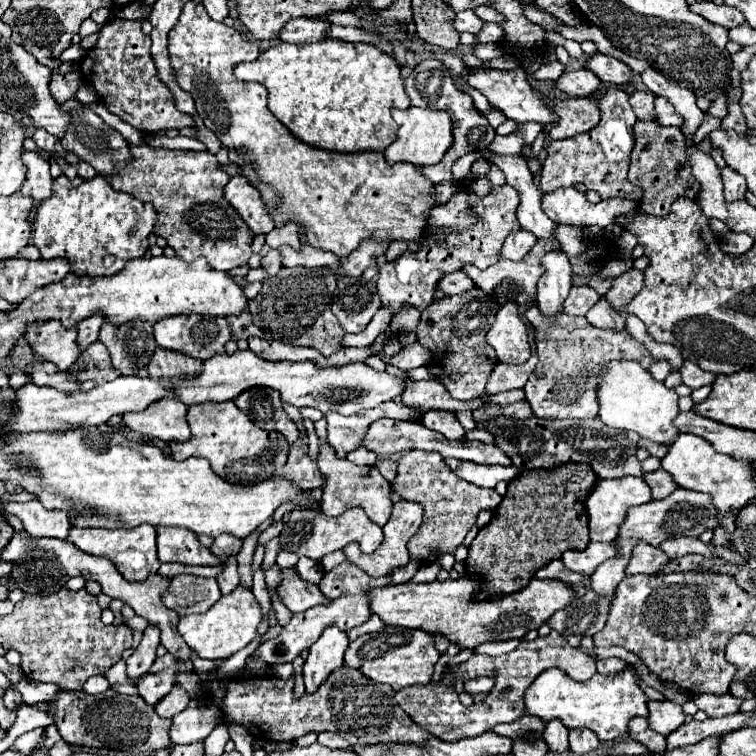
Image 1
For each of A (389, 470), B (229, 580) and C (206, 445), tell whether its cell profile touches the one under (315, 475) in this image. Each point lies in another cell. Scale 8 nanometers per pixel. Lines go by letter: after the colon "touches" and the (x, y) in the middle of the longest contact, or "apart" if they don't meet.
A: apart
B: apart
C: touches (286, 461)

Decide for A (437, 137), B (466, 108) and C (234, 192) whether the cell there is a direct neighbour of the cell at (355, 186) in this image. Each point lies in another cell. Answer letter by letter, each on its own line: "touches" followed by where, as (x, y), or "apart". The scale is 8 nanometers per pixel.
A: touches (398, 162)
B: touches (426, 177)
C: touches (260, 196)

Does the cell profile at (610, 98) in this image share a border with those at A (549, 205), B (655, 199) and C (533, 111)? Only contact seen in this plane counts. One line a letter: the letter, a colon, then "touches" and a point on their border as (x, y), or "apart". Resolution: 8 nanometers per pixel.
A: touches (621, 197)
B: touches (629, 164)
C: apart

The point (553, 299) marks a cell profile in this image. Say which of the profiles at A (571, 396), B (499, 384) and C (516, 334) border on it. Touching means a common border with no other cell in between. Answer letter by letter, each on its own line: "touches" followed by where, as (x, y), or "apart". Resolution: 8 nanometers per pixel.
A: touches (545, 315)
B: apart
C: apart

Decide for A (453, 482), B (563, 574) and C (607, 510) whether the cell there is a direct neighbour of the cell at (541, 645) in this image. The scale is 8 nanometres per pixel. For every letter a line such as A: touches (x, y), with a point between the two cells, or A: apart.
A: apart
B: apart
C: apart

